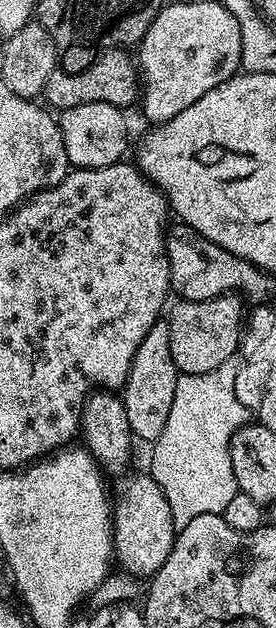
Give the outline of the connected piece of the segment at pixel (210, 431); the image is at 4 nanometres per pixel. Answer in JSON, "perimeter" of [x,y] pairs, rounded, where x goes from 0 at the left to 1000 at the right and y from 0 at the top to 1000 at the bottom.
{"perimeter":[[[833,576],[750,596],[645,597],[605,678],[551,709],[547,756],[620,806],[645,844],[678,838],[692,825],[721,825],[721,818],[804,820],[822,799],[866,782],[830,707],[844,689],[906,674],[909,658],[859,632],[859,588],[862,581]]]}

